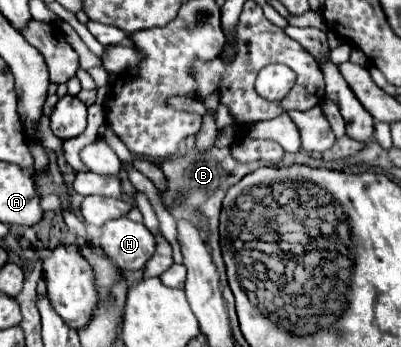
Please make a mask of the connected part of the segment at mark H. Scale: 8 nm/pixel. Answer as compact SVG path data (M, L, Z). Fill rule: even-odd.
M116 218L102 228L100 244L112 262L128 272L142 270L154 254L156 240L144 224L136 224L128 218Z

